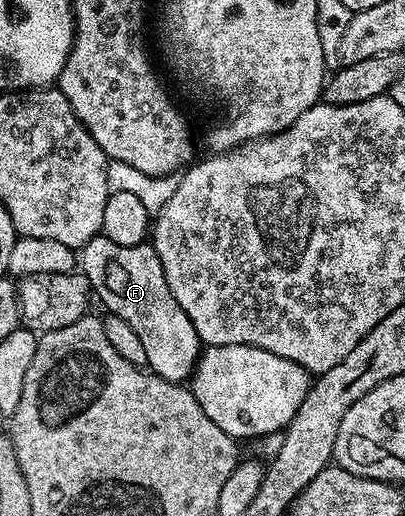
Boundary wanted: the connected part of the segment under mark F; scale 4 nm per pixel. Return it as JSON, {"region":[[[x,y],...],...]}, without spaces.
{"region":[[[102,233],[97,234],[81,248],[81,273],[87,278],[94,298],[100,299],[110,314],[133,325],[133,333],[137,333],[145,349],[151,374],[170,383],[186,384],[201,354],[199,334],[185,309],[177,305],[154,246],[147,241],[136,247],[113,245]]]}

